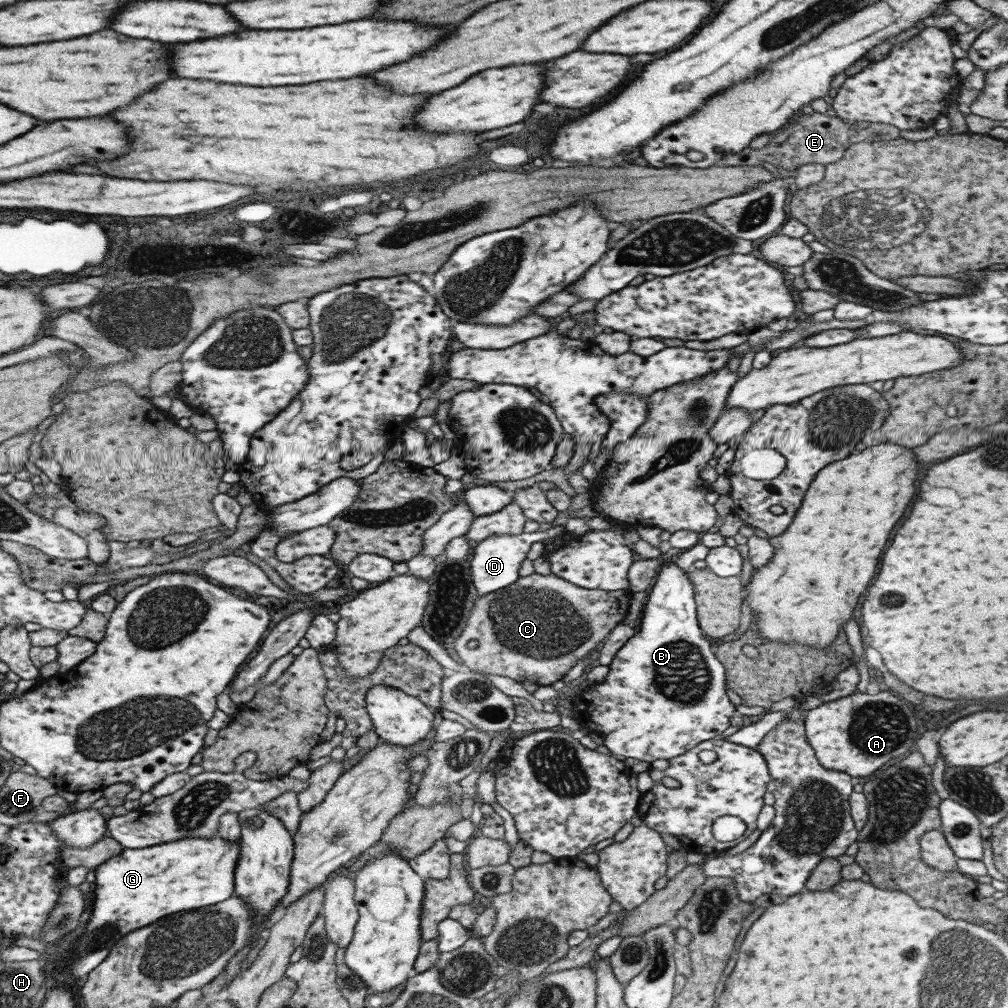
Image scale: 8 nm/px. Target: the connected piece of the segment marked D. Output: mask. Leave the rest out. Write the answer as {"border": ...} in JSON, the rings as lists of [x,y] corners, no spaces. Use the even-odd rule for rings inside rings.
{"border":[[[564,526],[550,527],[545,531],[535,531],[530,533],[521,532],[517,535],[502,534],[497,536],[492,534],[483,540],[480,540],[473,548],[473,558],[471,558],[471,583],[475,587],[478,597],[489,592],[506,588],[509,584],[513,584],[518,580],[518,570],[521,562],[526,559],[526,554],[533,544],[541,544],[542,540],[548,540],[553,536],[557,536],[564,531]]]}

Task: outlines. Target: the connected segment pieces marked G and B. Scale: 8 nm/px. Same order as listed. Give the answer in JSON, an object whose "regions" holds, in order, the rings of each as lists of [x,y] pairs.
{"regions":[[[[218,834],[209,838],[191,837],[145,848],[123,848],[119,854],[96,866],[93,869],[92,911],[85,931],[75,939],[62,960],[49,960],[47,965],[43,964],[46,984],[59,983],[57,976],[65,967],[71,972],[71,980],[79,980],[107,956],[110,945],[135,928],[176,912],[209,907],[227,900],[233,895],[239,845],[239,840],[229,842]]],[[[674,558],[664,559],[664,563],[661,565],[659,572],[657,572],[655,584],[653,584],[653,587],[649,589],[645,596],[647,602],[642,607],[643,614],[640,622],[637,623],[636,632],[615,653],[610,664],[608,664],[609,670],[605,679],[601,683],[591,684],[583,694],[572,702],[571,710],[574,713],[574,720],[588,732],[598,733],[602,737],[603,746],[619,759],[637,758],[637,760],[644,760],[650,763],[652,760],[657,760],[657,758],[663,758],[663,760],[668,761],[670,758],[683,754],[686,750],[693,748],[696,744],[718,738],[718,735],[729,726],[729,718],[736,714],[735,706],[727,699],[725,694],[723,665],[715,659],[715,656],[711,653],[711,644],[705,639],[701,629],[698,628],[696,607],[689,578],[687,578],[686,573],[681,571],[681,568],[677,568],[674,564]]]]}

